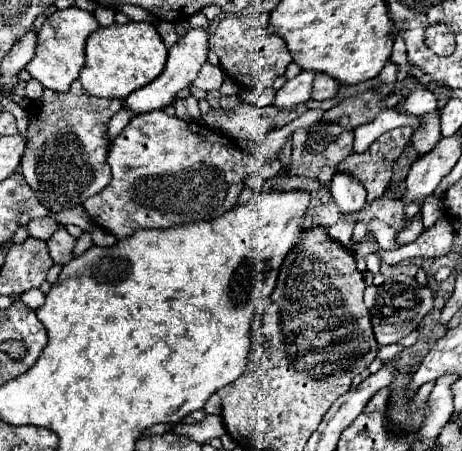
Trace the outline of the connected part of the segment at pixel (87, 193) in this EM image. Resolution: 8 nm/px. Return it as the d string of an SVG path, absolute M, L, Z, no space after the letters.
M75 80L67 92L45 90L41 98L31 102L27 110L29 140L21 158L21 174L47 210L61 212L81 206L87 198L95 196L109 184L109 140L105 138L105 128L111 116L119 110L121 100L91 96L79 80Z

